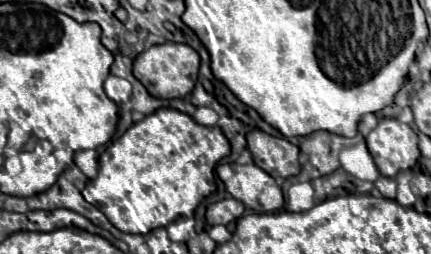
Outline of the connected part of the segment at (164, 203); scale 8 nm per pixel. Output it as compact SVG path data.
M158 109L134 123L120 139L104 149L100 155L98 177L86 183L82 195L88 203L96 205L118 231L146 235L156 227L166 227L178 217L194 217L198 203L216 191L214 169L226 155L230 155L230 143L218 127L196 125L190 115L176 109Z

